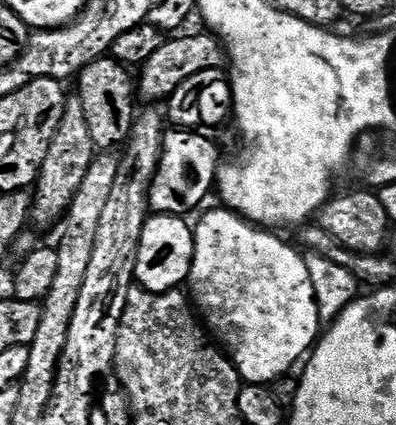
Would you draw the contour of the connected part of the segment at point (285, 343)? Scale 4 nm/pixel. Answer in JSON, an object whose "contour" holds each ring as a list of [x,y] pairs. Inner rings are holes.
{"contour":[[[227,209],[219,210],[220,211],[206,212],[197,223],[196,221],[194,223],[192,267],[189,270],[186,282],[188,287],[192,286],[190,299],[194,304],[195,310],[198,312],[199,318],[206,324],[207,330],[215,336],[219,346],[223,348],[228,358],[231,359],[232,364],[236,367],[236,372],[240,374],[241,380],[243,380],[245,384],[258,383],[261,385],[271,385],[276,379],[287,376],[292,370],[294,361],[304,359],[305,356],[311,352],[312,348],[316,346],[322,334],[322,320],[318,313],[314,285],[310,285],[310,269],[306,269],[305,256],[303,254],[299,255],[294,248],[287,247],[287,245],[276,236],[279,234],[253,225],[249,220],[237,215],[234,211]]]}

